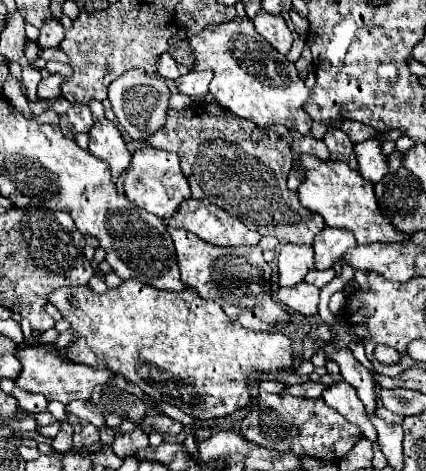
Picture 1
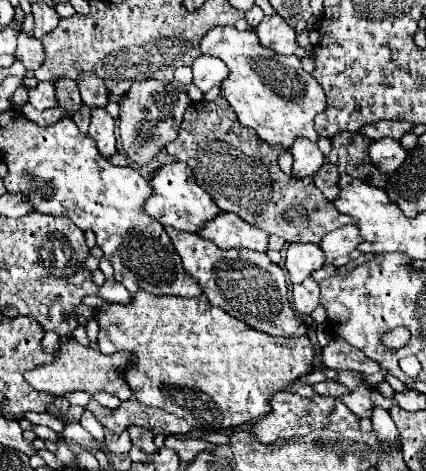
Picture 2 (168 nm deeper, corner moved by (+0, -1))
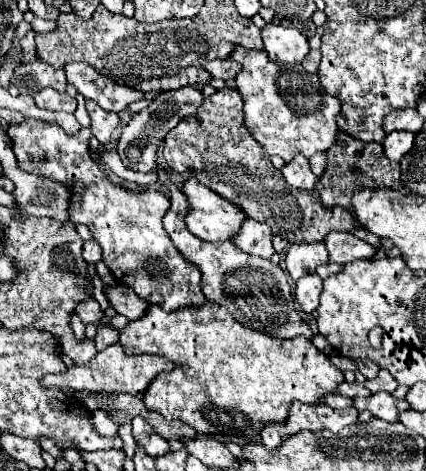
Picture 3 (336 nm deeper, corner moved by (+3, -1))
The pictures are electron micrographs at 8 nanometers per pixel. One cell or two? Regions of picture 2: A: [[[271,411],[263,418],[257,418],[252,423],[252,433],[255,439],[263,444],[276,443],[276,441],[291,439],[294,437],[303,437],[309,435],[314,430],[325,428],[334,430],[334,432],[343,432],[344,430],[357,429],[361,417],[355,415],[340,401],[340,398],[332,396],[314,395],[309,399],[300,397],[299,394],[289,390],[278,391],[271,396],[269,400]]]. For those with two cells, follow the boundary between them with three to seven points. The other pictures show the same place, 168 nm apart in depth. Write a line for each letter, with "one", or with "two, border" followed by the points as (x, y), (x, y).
A: one

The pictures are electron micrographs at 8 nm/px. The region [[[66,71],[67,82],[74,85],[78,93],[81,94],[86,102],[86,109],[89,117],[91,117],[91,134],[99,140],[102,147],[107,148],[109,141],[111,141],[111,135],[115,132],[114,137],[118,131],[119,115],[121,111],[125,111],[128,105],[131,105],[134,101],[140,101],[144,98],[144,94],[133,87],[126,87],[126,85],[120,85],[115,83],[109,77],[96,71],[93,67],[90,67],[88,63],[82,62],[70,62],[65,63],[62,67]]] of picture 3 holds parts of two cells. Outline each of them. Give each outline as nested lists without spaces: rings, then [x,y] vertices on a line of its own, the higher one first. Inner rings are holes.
[[[65,63],[62,69],[66,71],[67,82],[74,85],[79,94],[97,103],[105,111],[121,113],[134,101],[144,98],[141,91],[115,83],[88,63]]]
[[[87,100],[86,109],[89,117],[91,117],[91,134],[99,140],[102,147],[107,148],[111,135],[115,132],[114,137],[118,131],[119,115],[117,113],[105,111],[99,107],[97,103]]]

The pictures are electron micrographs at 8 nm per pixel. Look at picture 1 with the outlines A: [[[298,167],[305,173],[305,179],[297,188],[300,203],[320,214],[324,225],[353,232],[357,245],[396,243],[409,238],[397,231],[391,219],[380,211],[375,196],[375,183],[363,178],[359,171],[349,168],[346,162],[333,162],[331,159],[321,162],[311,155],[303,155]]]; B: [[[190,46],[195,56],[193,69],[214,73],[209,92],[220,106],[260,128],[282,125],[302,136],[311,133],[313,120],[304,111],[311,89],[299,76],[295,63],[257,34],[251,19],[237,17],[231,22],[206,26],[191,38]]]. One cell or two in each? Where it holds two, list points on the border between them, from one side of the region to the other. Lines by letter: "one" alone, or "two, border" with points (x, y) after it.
A: one
B: one

